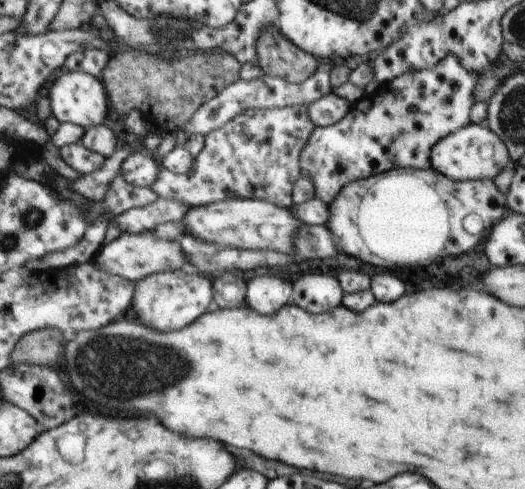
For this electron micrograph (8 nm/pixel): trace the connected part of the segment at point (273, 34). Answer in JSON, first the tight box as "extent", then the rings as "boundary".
{"extent":[255,27,320,84],"boundary":[[[274,27],[261,30],[255,42],[258,54],[257,65],[264,75],[300,84],[317,71],[320,60],[294,46]]]}

